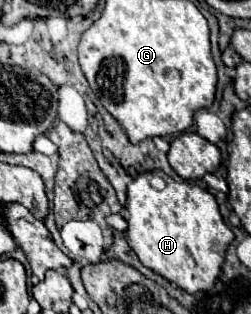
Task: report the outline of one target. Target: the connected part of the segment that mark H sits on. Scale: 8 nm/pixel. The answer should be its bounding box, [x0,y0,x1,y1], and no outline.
[127,171,235,293]

